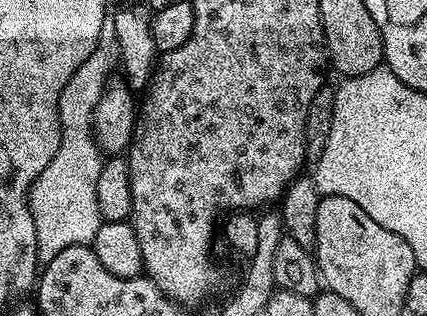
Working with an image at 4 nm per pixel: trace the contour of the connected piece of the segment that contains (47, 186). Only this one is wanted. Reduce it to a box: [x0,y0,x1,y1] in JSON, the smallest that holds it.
[28,17,119,264]

